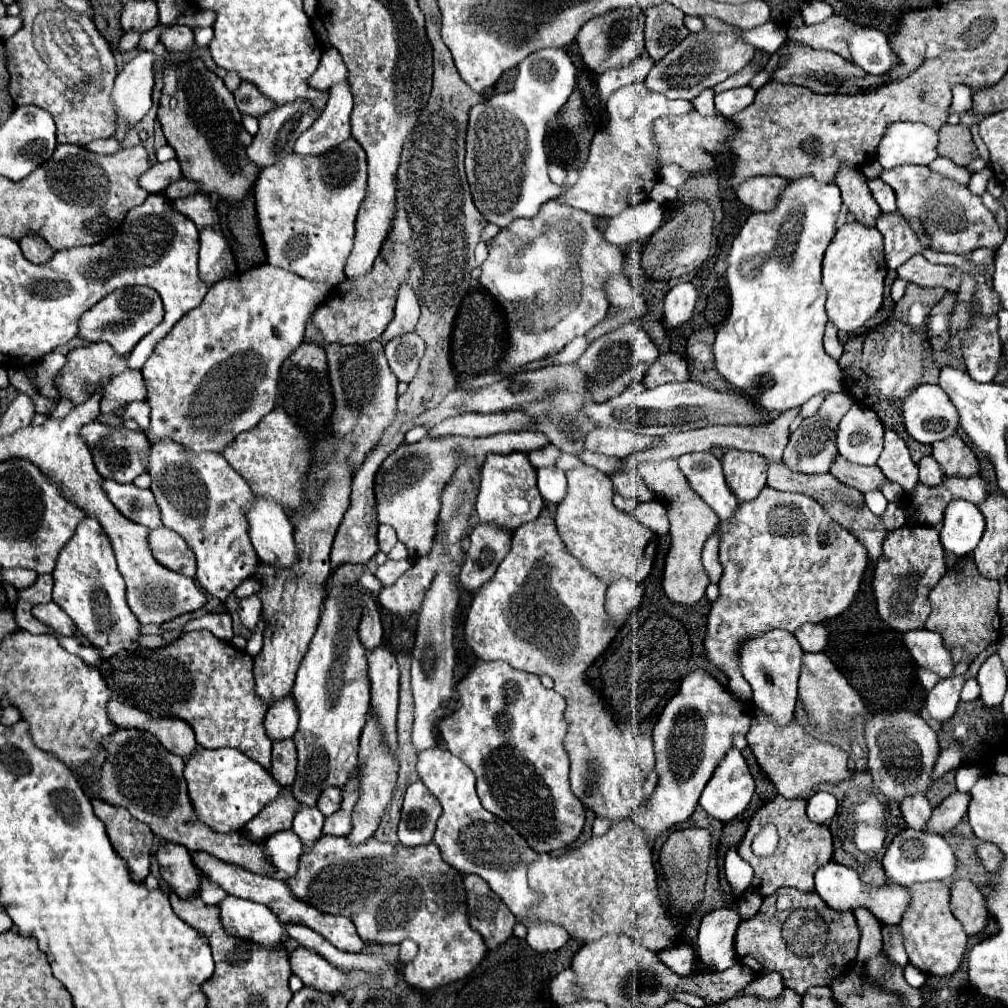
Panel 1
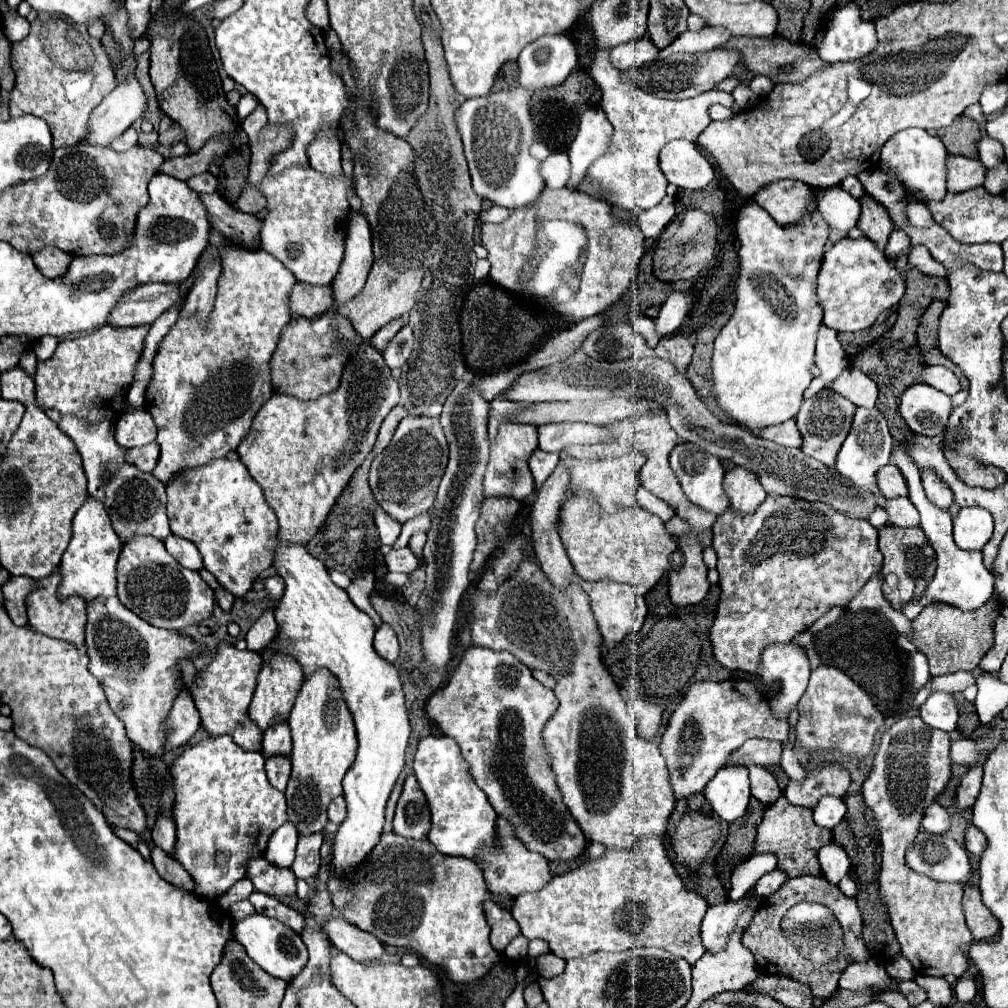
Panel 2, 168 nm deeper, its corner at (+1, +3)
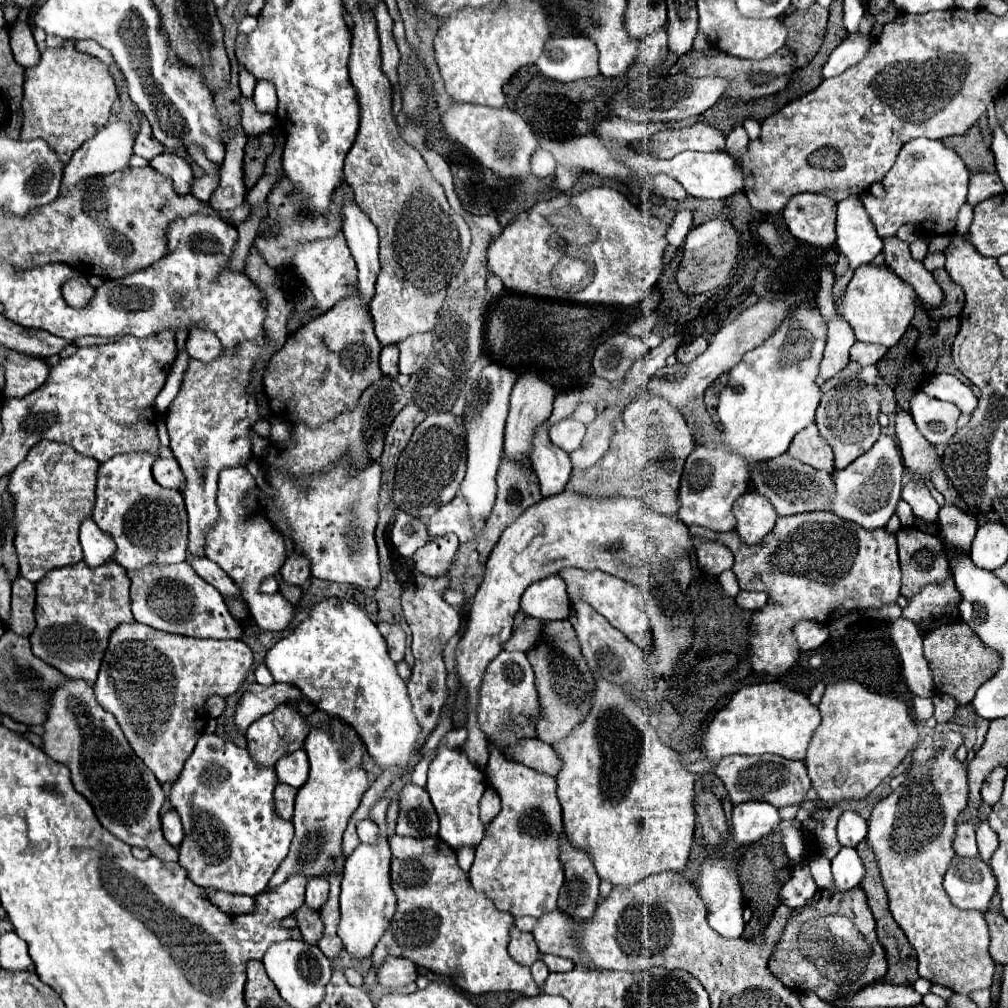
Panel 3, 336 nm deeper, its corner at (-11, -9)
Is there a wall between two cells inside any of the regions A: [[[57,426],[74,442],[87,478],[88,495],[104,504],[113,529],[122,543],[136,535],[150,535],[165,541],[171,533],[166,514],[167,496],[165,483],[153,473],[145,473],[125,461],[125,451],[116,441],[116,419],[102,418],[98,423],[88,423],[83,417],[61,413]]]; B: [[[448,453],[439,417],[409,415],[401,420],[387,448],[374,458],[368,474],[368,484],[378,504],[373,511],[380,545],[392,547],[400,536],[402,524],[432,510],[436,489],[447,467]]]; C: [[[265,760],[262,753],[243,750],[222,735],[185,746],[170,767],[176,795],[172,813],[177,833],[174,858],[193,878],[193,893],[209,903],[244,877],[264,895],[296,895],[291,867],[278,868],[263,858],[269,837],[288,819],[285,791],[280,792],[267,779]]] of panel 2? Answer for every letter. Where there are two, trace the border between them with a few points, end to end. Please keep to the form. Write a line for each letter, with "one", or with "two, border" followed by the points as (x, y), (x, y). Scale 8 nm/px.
A: one
B: two, border (378, 507), (382, 508), (401, 525)
C: two, border (262, 856), (252, 856), (246, 860), (246, 876)

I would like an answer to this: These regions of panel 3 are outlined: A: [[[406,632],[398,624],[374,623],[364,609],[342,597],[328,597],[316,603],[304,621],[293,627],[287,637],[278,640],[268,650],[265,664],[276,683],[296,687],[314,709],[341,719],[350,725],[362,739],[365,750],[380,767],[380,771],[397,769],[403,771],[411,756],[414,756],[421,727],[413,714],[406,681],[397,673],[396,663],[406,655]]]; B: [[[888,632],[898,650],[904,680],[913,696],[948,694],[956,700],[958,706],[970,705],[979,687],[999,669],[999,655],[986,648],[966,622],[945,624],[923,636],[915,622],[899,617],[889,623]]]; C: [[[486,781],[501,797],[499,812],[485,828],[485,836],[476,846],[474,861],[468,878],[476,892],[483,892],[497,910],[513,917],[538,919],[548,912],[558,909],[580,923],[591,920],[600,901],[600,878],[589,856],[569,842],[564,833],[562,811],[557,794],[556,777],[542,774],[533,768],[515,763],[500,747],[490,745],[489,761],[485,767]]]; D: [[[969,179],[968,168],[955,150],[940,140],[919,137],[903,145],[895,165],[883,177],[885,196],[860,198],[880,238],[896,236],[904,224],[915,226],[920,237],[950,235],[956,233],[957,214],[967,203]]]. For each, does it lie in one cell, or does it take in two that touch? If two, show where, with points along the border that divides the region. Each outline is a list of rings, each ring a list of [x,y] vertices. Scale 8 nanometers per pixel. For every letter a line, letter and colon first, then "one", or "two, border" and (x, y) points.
A: two, border (376, 623), (376, 628), (385, 642), (388, 656), (395, 663)
B: two, border (924, 636), (921, 640), (922, 651), (932, 676), (933, 689), (936, 692)
C: two, border (563, 832), (559, 839), (559, 858), (563, 867), (563, 881), (557, 894), (558, 908)
D: one

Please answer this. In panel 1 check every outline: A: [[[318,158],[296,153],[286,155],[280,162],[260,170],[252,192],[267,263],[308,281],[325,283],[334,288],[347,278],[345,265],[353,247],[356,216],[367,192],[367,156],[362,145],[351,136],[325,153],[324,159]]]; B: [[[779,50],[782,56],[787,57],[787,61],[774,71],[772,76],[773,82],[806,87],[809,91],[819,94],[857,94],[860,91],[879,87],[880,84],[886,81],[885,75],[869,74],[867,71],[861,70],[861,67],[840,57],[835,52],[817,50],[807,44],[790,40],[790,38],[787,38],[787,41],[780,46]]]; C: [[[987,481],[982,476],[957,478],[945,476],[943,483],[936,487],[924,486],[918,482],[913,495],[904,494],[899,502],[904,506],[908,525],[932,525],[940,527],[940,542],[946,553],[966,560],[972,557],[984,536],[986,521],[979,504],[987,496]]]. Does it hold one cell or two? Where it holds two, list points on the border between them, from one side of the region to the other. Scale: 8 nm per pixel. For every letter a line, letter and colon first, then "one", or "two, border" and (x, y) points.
A: one
B: one
C: two, border (978, 506), (967, 500), (954, 499), (945, 508), (940, 526)

